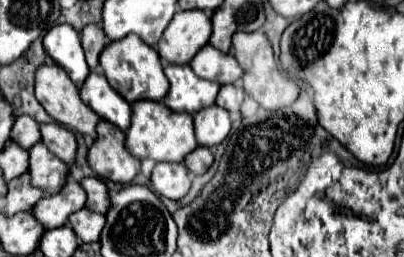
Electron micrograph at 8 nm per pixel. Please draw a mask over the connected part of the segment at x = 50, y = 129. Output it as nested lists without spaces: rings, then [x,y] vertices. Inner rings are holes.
[[[57,122],[51,124],[39,124],[41,126],[41,142],[55,152],[55,156],[59,156],[61,160],[65,160],[69,166],[75,160],[75,150],[77,150],[77,142],[71,130],[63,128]]]

